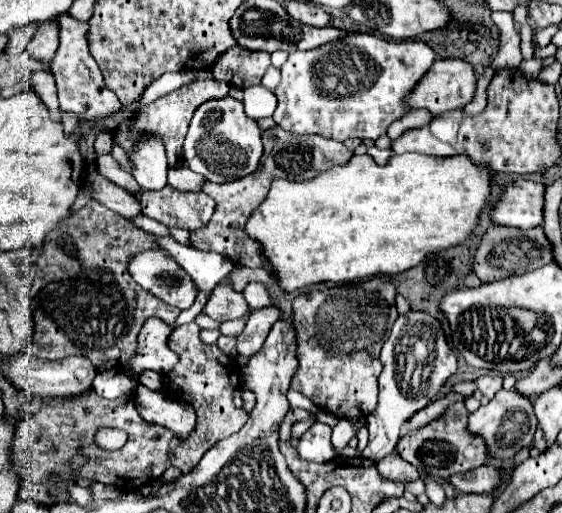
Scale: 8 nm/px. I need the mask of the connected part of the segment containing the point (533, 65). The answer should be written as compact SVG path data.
M532 58L530 60L523 60L518 70L528 78L537 78L542 69L542 59Z

